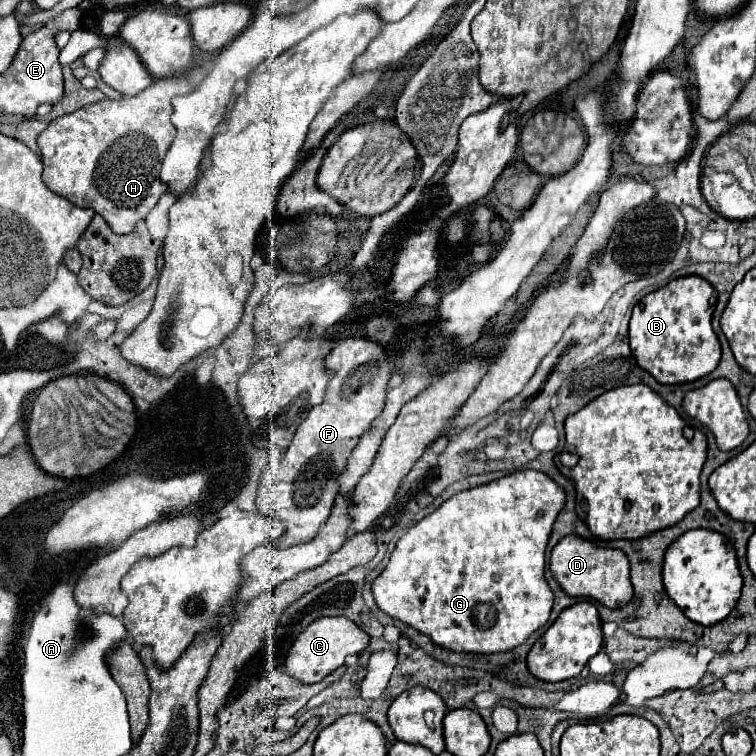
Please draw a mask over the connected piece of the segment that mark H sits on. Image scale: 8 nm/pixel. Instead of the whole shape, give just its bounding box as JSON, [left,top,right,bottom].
[38,78,192,234]

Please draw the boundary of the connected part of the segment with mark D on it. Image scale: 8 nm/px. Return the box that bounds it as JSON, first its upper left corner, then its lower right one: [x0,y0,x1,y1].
[550,534,632,608]

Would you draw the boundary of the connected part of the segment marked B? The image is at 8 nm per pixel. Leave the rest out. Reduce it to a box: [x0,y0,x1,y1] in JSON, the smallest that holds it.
[630,276,720,384]

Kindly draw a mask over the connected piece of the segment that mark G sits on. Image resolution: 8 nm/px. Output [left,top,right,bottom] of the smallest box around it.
[372,470,566,654]

